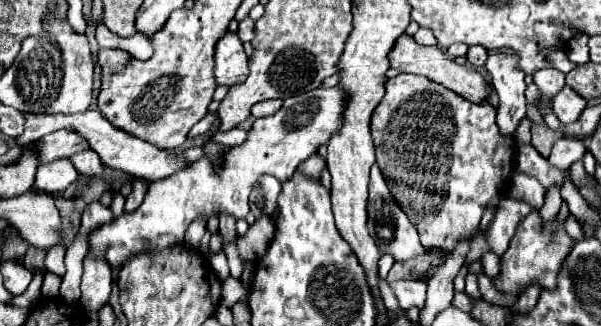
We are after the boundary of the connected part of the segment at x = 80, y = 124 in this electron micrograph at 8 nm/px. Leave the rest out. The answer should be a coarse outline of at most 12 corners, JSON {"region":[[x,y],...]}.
{"region":[[101,111],[25,115],[20,146],[63,127],[107,167],[149,181],[185,159],[111,125]]}

